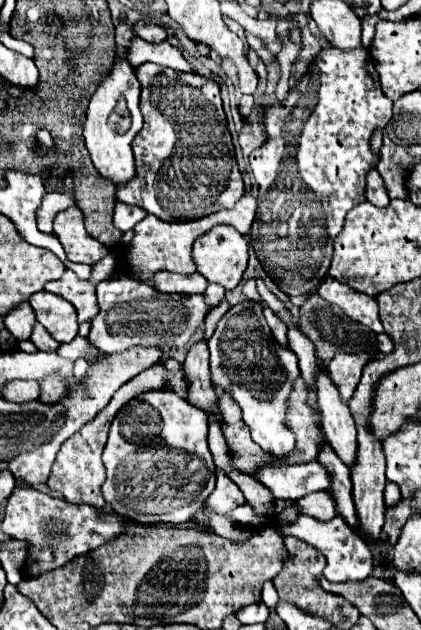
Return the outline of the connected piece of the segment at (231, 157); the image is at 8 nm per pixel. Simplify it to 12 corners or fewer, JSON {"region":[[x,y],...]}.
{"region":[[135,69],[137,177],[117,199],[163,221],[243,197],[219,85]]}

